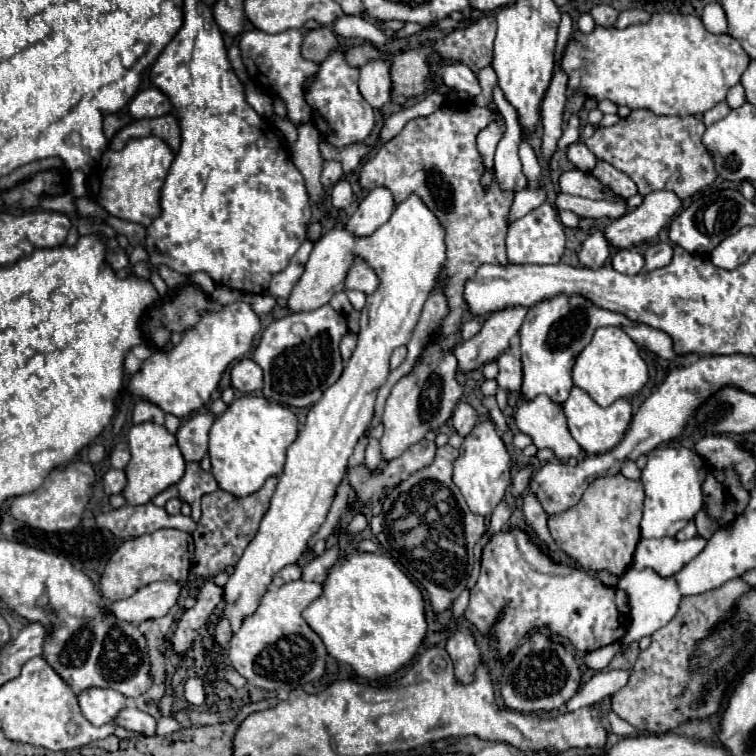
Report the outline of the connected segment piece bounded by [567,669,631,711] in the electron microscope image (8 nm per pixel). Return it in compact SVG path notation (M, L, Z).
M611 669L611 671L599 671L593 675L587 683L581 685L581 689L567 701L567 711L575 711L587 705L595 705L601 699L613 695L613 691L619 691L627 685L631 671L625 669Z

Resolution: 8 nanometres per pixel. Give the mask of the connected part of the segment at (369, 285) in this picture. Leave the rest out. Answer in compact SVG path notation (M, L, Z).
M355 257L353 265L349 267L347 277L345 277L345 289L357 289L357 291L363 291L369 295L377 289L377 283L379 283L379 279L377 279L375 271L361 257Z

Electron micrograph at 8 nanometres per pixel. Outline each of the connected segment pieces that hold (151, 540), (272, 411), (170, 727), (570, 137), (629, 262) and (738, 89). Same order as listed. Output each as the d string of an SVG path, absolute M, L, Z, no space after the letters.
M157 529L155 533L141 535L125 541L107 561L99 579L99 595L105 603L127 599L137 589L155 581L185 581L193 561L193 539L179 529Z
M243 395L235 399L227 411L215 419L209 431L211 473L219 487L237 497L259 491L267 477L283 471L285 451L293 439L297 439L297 433L297 417L291 409L259 395Z
M159 717L157 719L157 735L169 735L179 729L179 723L173 717Z
M575 113L569 117L569 125L567 125L567 129L563 131L563 135L561 135L559 143L557 143L557 149L567 149L567 147L573 145L573 143L581 143L579 121L577 121L577 115L575 115Z
M619 249L611 259L611 267L625 275L637 275L643 271L643 257L633 249Z
M737 83L735 87L729 89L729 93L727 93L727 103L729 103L731 109L737 109L737 107L741 107L741 103L745 103L745 89L743 89L741 83Z

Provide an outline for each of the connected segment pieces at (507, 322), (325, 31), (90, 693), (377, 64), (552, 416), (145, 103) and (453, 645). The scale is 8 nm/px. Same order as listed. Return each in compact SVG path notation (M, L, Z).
M507 307L495 311L483 325L483 329L469 341L461 341L453 353L459 361L461 371L473 371L501 355L513 335L519 333L527 307Z
M317 27L305 35L301 53L305 59L309 59L313 63L323 63L335 43L337 43L337 37L329 27Z
M89 687L77 695L79 707L87 721L93 725L105 725L113 721L113 715L125 707L125 697L113 689Z
M371 59L361 67L359 91L369 101L371 107L379 109L391 95L391 61L389 59Z
M539 395L533 401L523 401L515 411L515 423L519 431L529 435L537 449L553 449L557 459L579 457L581 447L571 437L561 405L553 403L547 395Z
M155 87L139 91L129 107L127 107L129 115L133 119L145 119L145 117L161 117L171 113L171 103L169 99L165 99L165 95L161 95L161 91L157 91Z
M461 629L461 631L453 633L449 637L445 649L447 649L449 657L453 659L457 681L463 683L463 685L471 683L473 675L475 675L475 669L481 663L481 653L479 653L479 647L477 647L471 631Z

